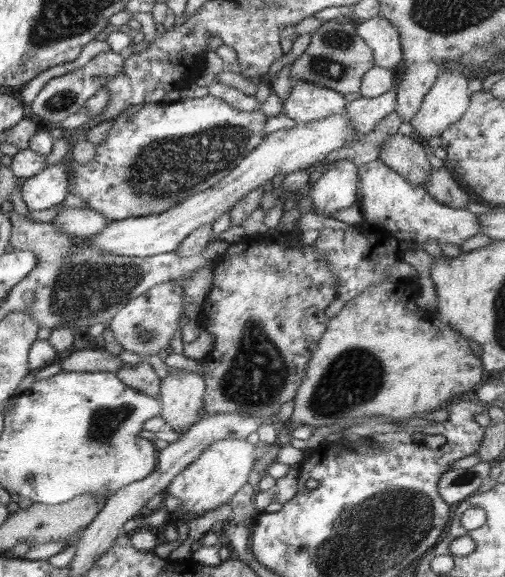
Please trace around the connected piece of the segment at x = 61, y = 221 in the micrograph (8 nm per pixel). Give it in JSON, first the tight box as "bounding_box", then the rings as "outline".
{"bounding_box":[51,204,112,239],"outline":[[[63,204],[57,207],[60,208],[60,212],[57,213],[51,223],[59,227],[60,231],[65,234],[80,239],[89,238],[103,232],[103,229],[112,221],[91,207],[67,208],[63,207]]]}

